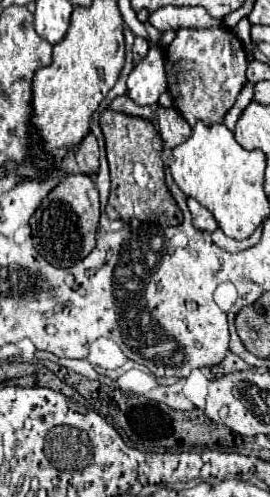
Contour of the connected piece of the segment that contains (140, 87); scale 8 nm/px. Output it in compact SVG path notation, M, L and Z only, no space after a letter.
M150 43L148 55L134 67L128 77L128 97L138 105L154 105L164 91L164 51L158 47L158 43Z

